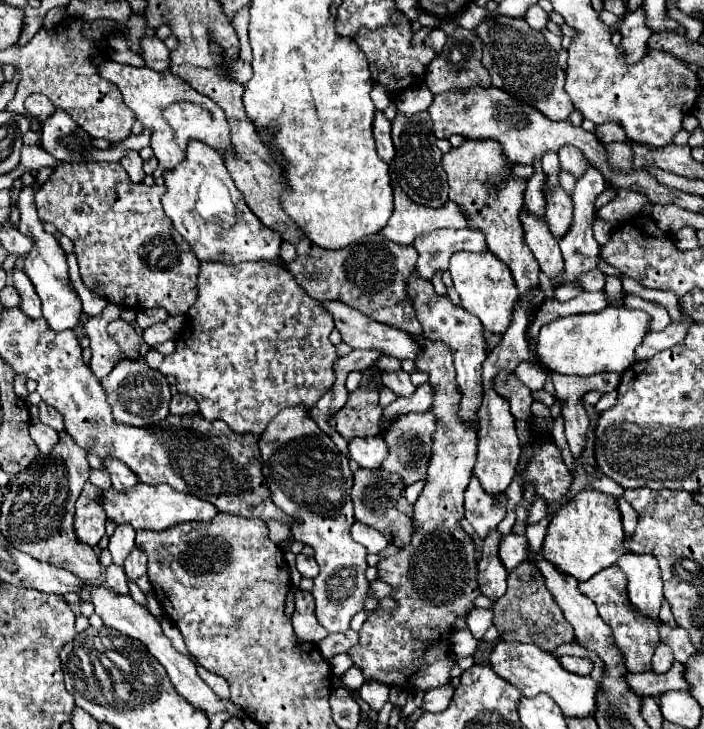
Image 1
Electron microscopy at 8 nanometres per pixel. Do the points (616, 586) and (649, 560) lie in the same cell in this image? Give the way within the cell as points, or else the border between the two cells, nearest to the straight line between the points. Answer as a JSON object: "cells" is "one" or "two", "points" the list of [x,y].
{"cells":"two","points":[[616,564],[625,573],[625,578],[628,578],[627,590],[629,602],[632,603],[633,608],[643,616],[648,616],[655,620],[658,619]]}

